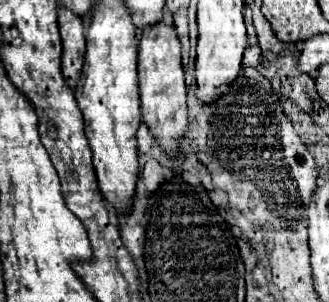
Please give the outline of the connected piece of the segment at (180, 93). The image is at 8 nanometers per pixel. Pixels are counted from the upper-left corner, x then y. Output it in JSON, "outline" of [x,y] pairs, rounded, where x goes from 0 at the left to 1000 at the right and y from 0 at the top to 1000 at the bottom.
{"outline":[[[483,66],[477,79],[441,86],[422,132],[422,311],[429,311],[429,377],[435,404],[453,417],[459,444],[483,464],[483,483],[526,510],[544,483],[544,450],[568,424],[568,285],[562,238],[550,212],[550,139],[526,79]]]}

